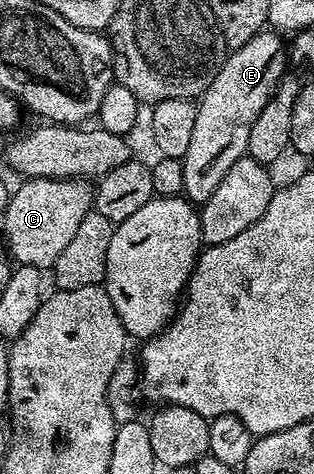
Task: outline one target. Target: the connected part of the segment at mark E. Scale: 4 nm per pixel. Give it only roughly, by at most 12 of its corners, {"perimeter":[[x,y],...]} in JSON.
{"perimeter":[[263,29],[229,52],[197,100],[181,160],[201,205],[247,154],[256,117],[288,71]]}

